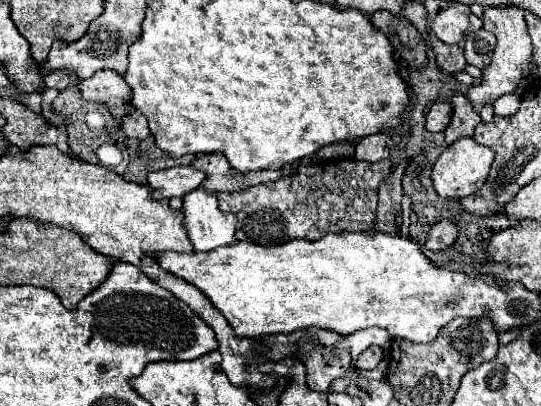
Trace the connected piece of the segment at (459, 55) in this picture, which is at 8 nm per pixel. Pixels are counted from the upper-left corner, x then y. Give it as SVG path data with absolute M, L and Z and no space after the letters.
M430 29L430 39L432 39L432 47L436 53L436 61L438 67L442 71L446 71L448 75L454 75L456 71L462 71L466 67L466 59L464 59L464 43L454 43L454 45L446 45L440 39L436 39L436 35Z

